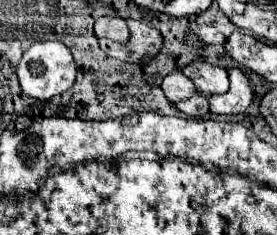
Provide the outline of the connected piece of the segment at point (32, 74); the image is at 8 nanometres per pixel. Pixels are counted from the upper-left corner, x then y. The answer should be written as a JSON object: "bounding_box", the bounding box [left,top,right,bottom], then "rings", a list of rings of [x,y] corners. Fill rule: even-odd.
{"bounding_box":[17,41,77,101],"rings":[[[43,41],[43,43],[31,45],[23,53],[21,63],[17,67],[17,77],[23,93],[39,101],[49,101],[51,97],[67,91],[75,83],[75,73],[77,69],[73,63],[73,55],[61,41]]]}

